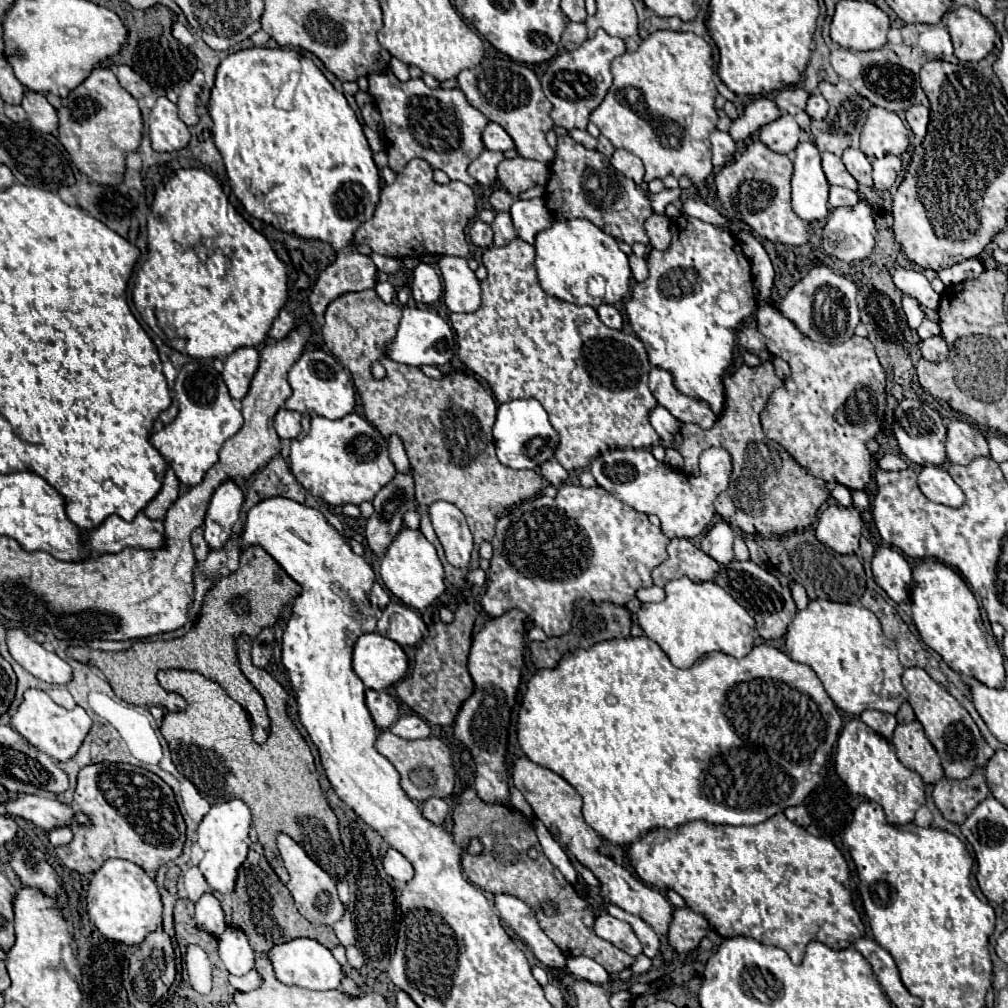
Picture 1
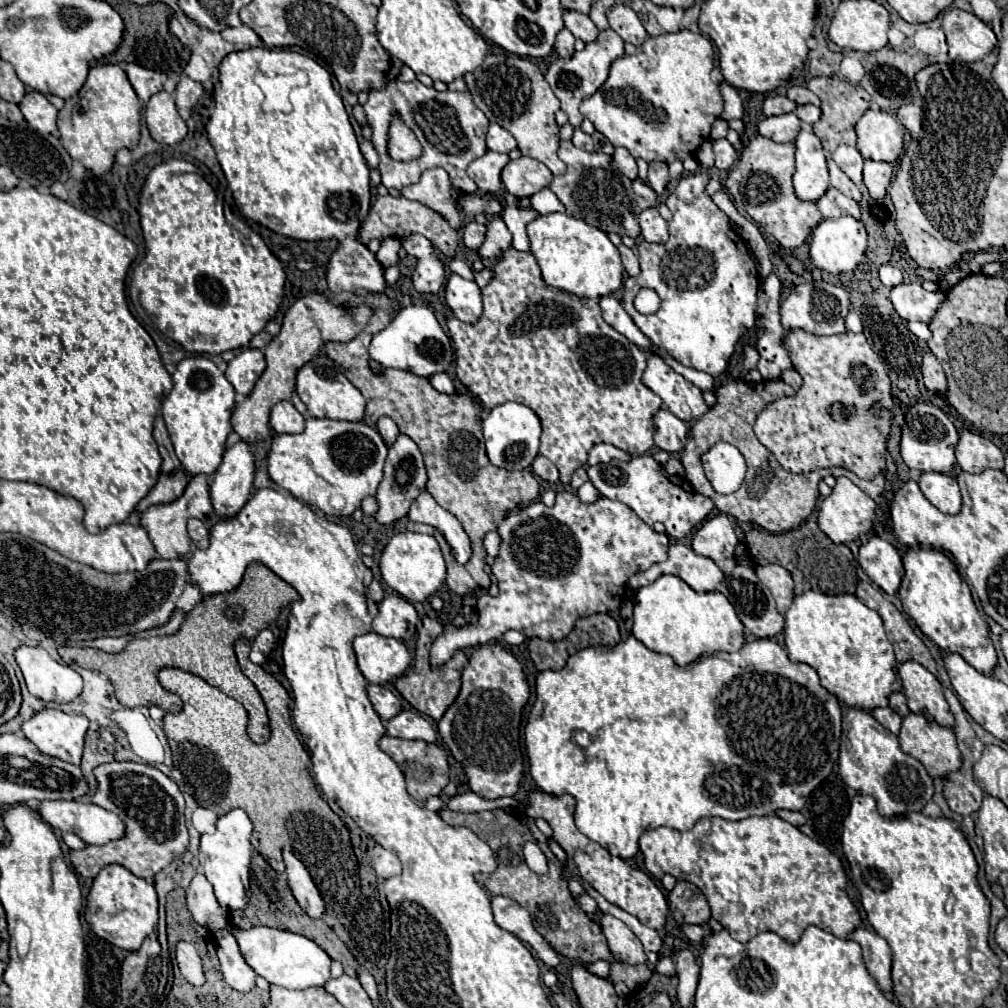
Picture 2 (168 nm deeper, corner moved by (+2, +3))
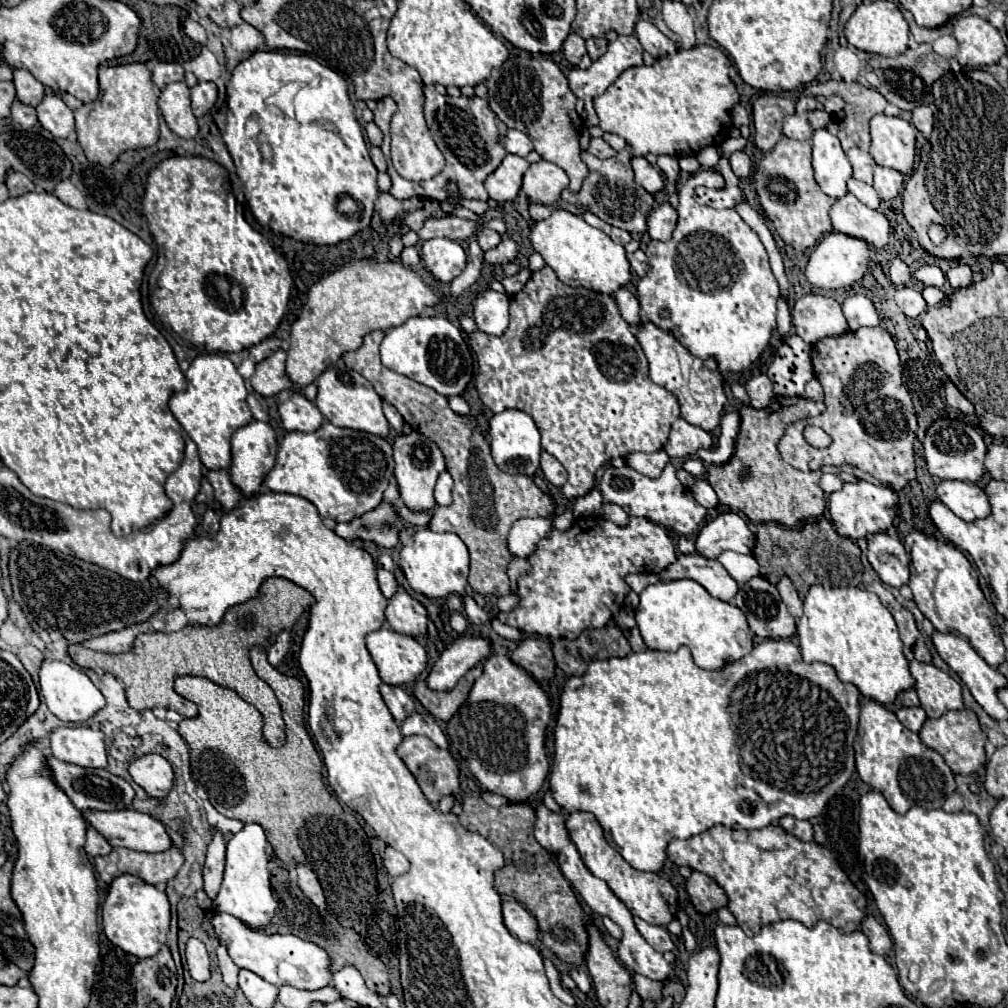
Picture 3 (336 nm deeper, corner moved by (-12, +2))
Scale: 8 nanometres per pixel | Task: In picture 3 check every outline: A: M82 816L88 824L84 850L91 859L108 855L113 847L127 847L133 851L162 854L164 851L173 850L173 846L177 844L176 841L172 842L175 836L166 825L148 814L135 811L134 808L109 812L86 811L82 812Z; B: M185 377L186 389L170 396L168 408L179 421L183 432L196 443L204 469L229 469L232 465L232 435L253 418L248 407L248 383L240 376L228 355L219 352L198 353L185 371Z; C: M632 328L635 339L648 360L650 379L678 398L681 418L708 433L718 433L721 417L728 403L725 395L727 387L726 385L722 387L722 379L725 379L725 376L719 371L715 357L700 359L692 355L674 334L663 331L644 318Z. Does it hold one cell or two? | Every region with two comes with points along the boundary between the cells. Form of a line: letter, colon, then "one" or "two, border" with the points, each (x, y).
A: two, border (88, 825), (98, 830), (112, 847)
B: one
C: one

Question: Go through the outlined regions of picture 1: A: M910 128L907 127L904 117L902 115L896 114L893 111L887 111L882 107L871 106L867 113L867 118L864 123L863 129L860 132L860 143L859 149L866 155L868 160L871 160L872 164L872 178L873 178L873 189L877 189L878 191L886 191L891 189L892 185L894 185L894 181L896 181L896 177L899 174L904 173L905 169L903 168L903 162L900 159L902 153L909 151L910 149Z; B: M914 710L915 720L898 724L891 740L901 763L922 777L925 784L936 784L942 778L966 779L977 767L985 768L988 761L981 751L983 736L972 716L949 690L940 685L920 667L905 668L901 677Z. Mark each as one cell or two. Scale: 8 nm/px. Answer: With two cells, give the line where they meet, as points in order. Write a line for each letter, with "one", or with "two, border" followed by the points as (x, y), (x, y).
A: two, border (899, 156), (896, 154), (885, 154), (880, 157), (874, 157), (871, 160)
B: two, border (915, 720), (921, 724), (925, 736), (934, 747), (945, 777)

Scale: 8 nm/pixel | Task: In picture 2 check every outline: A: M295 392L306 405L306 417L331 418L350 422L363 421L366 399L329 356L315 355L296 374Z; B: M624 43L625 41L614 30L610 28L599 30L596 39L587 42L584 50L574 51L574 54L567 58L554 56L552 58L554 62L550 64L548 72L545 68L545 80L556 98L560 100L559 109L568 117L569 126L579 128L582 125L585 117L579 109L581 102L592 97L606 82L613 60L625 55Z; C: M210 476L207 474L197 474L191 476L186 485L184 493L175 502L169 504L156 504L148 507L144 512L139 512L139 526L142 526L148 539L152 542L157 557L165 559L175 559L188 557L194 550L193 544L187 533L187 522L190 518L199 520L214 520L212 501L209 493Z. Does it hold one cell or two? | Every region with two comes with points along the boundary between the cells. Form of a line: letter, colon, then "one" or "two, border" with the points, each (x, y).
A: one
B: one
C: one

